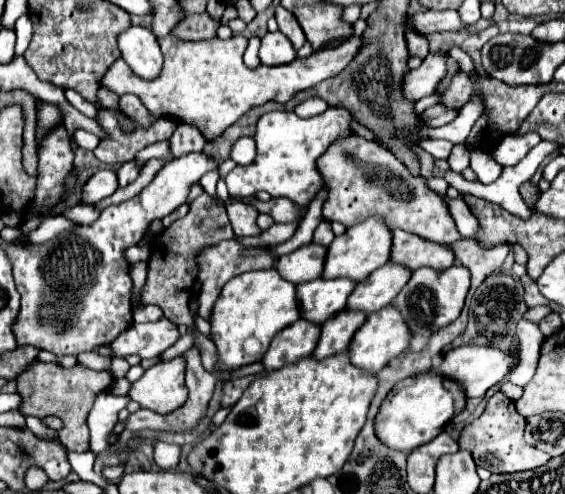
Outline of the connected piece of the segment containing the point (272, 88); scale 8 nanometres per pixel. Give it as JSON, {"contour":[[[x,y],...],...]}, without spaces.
{"contour":[[[168,35],[158,41],[164,53],[164,69],[156,81],[140,81],[132,69],[118,59],[110,65],[100,85],[114,91],[116,95],[132,93],[140,97],[146,109],[156,117],[174,117],[182,123],[190,123],[202,129],[208,141],[224,133],[226,127],[236,123],[252,107],[260,107],[268,101],[288,103],[296,93],[336,77],[344,71],[356,53],[364,47],[362,37],[350,37],[342,45],[332,49],[320,49],[306,59],[294,59],[292,63],[280,67],[256,67],[250,69],[242,63],[242,53],[248,45],[248,39],[234,35],[232,39],[208,39],[208,41],[182,41],[174,35]]]}

